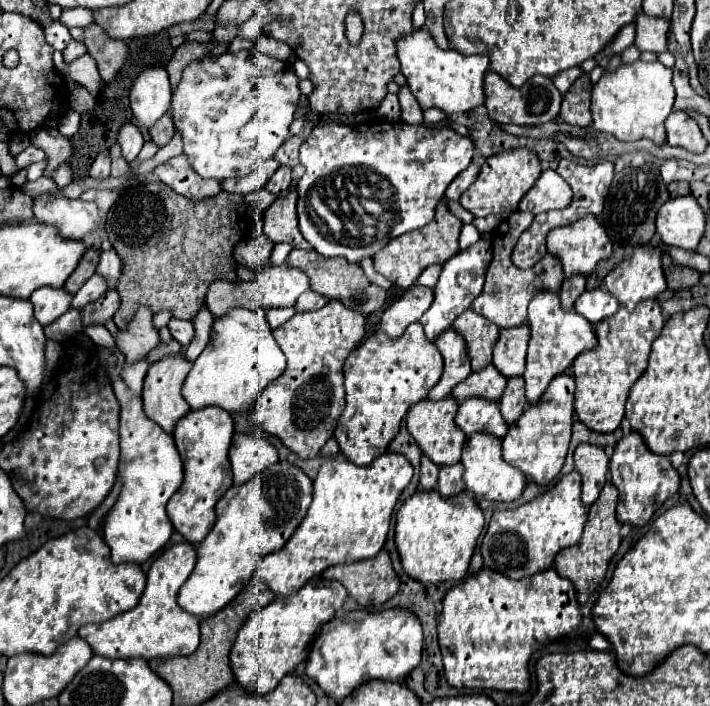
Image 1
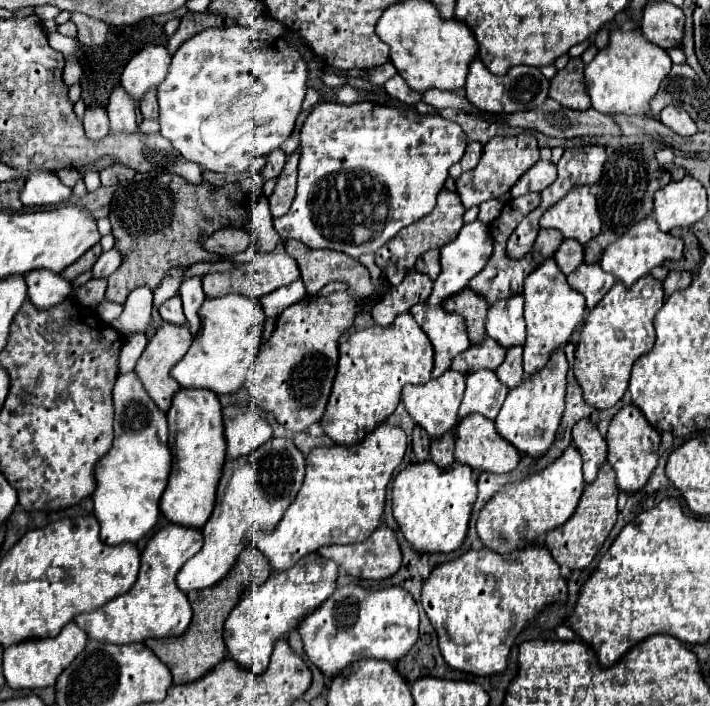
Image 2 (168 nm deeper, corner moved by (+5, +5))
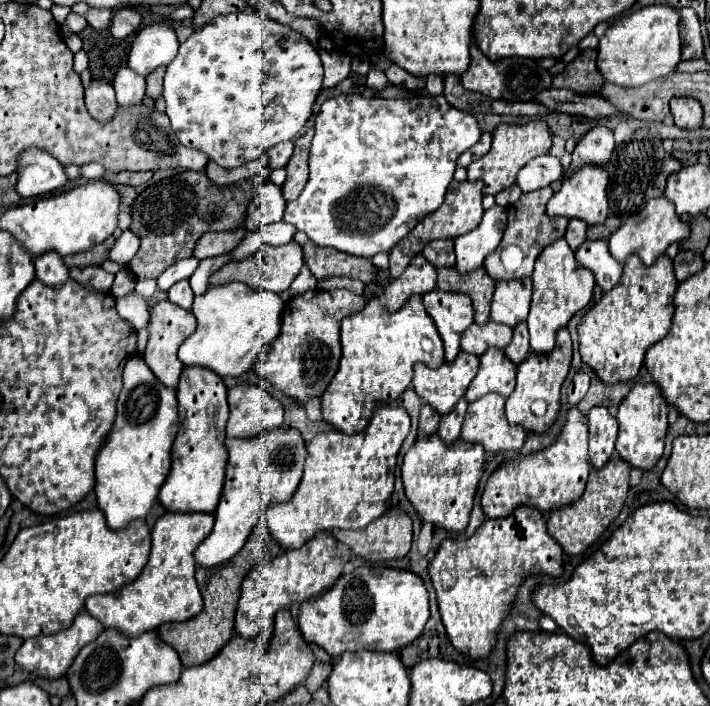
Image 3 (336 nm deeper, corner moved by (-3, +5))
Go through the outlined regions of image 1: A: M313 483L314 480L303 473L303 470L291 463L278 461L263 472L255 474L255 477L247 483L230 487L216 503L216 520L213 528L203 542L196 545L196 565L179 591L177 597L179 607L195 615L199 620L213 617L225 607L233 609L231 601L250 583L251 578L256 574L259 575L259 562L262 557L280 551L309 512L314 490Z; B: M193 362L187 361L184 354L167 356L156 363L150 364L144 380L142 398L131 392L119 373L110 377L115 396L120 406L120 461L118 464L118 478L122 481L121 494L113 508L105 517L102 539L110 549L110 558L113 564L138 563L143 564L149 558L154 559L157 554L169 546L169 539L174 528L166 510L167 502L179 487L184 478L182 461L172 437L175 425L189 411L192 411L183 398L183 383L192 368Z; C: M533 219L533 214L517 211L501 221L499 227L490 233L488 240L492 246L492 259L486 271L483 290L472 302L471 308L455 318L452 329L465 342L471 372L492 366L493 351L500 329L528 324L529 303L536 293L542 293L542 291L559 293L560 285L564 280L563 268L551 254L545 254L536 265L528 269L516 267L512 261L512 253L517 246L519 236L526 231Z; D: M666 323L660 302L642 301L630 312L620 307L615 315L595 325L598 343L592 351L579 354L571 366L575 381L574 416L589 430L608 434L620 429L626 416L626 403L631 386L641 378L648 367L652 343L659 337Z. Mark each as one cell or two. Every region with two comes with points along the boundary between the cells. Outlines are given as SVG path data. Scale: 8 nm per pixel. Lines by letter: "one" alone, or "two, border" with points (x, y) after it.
A: one
B: two, border (142, 398), (143, 412), (171, 436)
C: two, border (470, 308), (494, 322), (500, 328)
D: one

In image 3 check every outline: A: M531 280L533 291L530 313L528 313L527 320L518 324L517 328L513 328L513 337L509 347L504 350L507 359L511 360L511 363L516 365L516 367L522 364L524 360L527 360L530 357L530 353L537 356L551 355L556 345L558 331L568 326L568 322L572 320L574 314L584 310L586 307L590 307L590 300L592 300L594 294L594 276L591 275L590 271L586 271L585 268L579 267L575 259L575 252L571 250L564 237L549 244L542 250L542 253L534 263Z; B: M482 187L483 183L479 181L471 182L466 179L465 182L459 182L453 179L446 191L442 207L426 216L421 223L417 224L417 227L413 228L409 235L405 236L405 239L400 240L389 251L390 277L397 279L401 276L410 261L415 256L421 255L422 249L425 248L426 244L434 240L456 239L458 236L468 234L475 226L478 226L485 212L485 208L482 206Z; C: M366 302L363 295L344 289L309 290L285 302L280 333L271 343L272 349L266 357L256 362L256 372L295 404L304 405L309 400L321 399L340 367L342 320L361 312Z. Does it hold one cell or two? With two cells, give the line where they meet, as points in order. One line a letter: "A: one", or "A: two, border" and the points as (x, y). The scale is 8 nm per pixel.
A: two, border (525, 321), (528, 337), (531, 352)
B: one
C: one

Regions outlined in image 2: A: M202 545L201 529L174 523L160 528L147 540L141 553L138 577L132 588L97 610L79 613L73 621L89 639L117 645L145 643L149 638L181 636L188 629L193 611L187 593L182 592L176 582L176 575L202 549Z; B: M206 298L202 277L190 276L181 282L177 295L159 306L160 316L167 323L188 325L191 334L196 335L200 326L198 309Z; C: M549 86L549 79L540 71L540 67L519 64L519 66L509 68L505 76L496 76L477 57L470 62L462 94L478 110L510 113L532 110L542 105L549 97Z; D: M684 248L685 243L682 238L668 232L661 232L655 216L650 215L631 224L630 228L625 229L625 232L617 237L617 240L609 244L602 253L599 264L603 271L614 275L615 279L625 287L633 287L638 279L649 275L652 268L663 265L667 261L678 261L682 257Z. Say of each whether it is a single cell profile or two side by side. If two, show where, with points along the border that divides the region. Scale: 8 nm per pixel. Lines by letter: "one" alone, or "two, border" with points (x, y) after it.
A: one
B: two, border (178, 294), (182, 302), (182, 311), (187, 324)
C: one
D: one

